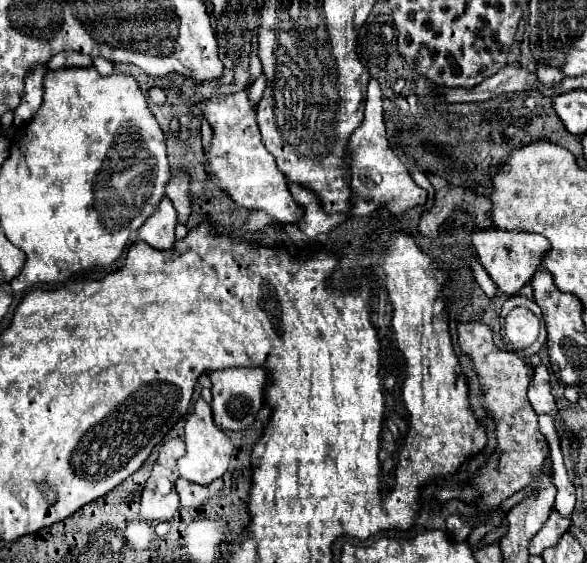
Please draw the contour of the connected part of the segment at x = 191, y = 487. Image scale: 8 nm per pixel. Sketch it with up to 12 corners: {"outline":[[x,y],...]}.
{"outline":[[188,479],[176,481],[180,503],[198,509],[224,487],[222,479],[198,485]]}

